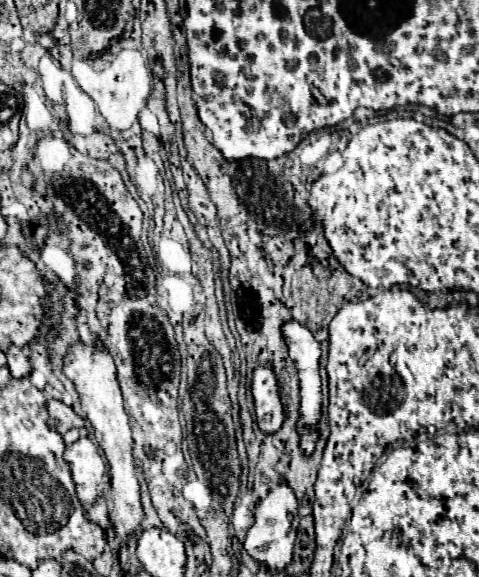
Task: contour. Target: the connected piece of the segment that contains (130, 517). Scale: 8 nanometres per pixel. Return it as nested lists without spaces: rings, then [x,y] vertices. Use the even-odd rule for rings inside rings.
[[[90,332],[88,340],[82,336],[76,344],[72,344],[64,358],[62,374],[72,380],[80,394],[82,410],[86,412],[86,418],[90,420],[96,440],[100,448],[106,452],[108,464],[110,464],[110,482],[112,482],[112,506],[110,506],[110,518],[116,528],[118,540],[124,544],[124,540],[130,536],[130,532],[140,524],[142,520],[142,506],[140,506],[140,486],[134,474],[134,460],[130,454],[132,448],[132,436],[128,426],[128,416],[122,406],[122,394],[120,384],[116,380],[116,366],[112,354],[102,346],[100,336]]]

